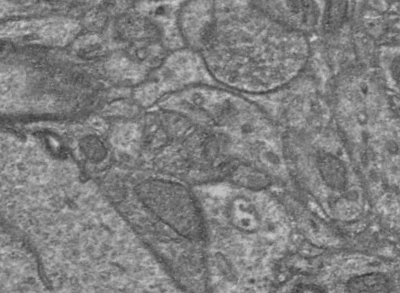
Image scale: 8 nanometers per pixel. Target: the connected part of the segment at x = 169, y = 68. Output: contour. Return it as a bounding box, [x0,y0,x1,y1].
[98,46,247,111]

